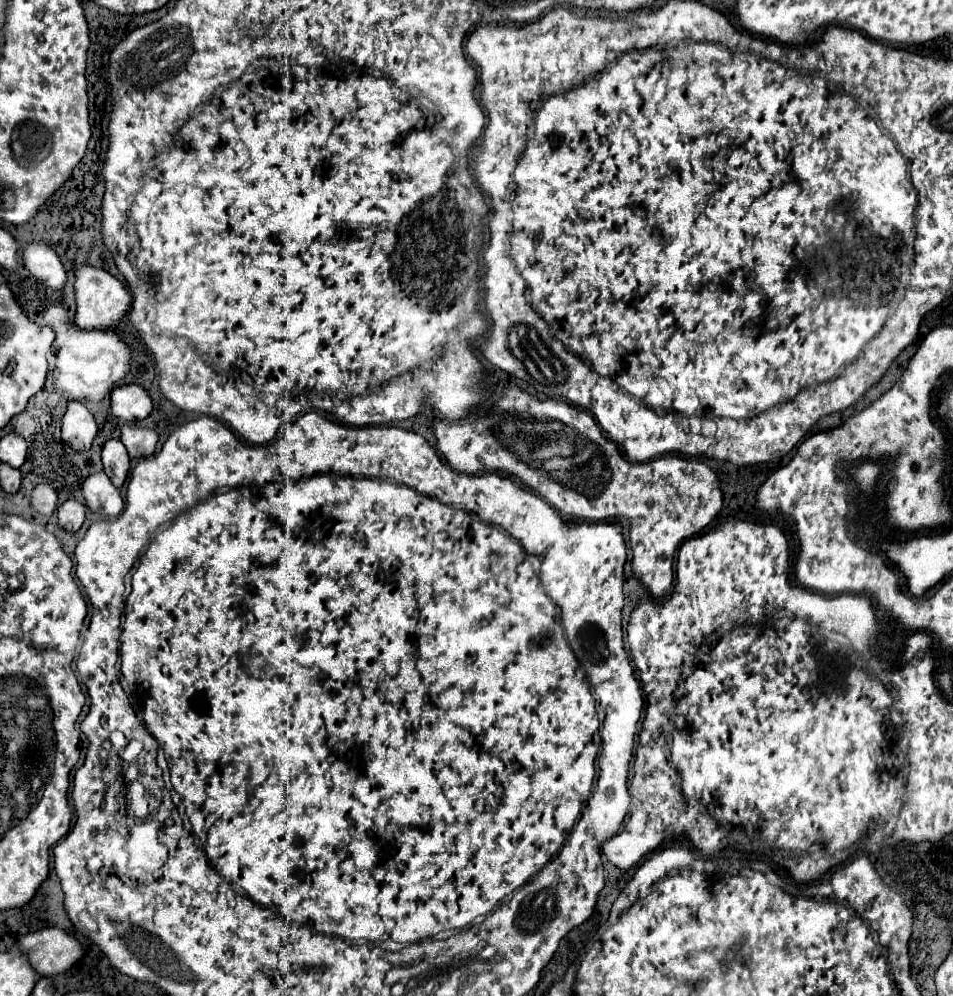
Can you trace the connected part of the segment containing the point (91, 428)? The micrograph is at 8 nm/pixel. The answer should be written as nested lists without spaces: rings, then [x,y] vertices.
[[[71,401],[61,419],[63,443],[71,445],[77,451],[87,451],[95,435],[97,435],[97,423],[89,413],[89,409],[79,401]]]

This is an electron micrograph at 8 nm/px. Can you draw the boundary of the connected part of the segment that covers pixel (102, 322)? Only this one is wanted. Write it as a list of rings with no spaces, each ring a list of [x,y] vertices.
[[[75,265],[75,301],[77,301],[77,315],[75,325],[81,329],[105,329],[115,325],[123,315],[131,309],[131,295],[125,285],[109,275],[103,269],[91,265]]]

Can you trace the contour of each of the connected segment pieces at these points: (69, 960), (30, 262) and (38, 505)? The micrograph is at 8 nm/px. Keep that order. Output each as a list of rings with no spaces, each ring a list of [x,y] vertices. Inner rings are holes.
[[[45,927],[19,937],[17,949],[27,955],[29,965],[45,977],[71,969],[71,965],[83,955],[81,943],[57,927]]]
[[[27,243],[23,247],[23,265],[51,289],[59,291],[67,281],[67,273],[57,253],[47,243]]]
[[[37,485],[31,493],[31,507],[41,515],[51,515],[57,509],[57,493],[49,485]]]

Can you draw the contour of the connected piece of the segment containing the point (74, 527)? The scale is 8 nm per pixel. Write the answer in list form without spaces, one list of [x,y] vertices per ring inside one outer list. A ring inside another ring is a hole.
[[[69,499],[57,509],[57,519],[59,519],[59,527],[63,527],[69,533],[75,533],[83,525],[85,507],[77,499]]]

